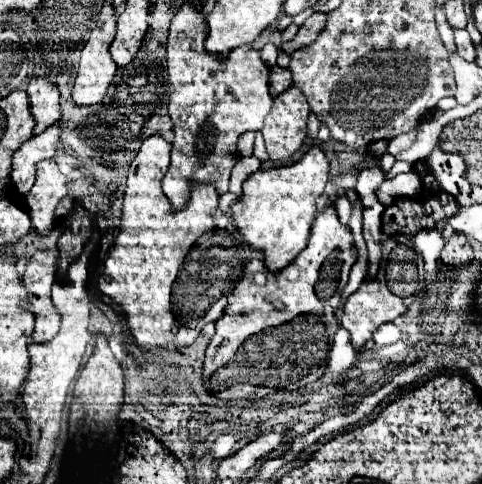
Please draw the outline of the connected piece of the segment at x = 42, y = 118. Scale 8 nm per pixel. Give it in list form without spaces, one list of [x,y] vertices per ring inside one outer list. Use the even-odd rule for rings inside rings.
[[[32,78],[28,82],[28,100],[30,100],[30,112],[36,120],[34,136],[42,134],[46,128],[58,122],[60,118],[60,92],[56,84],[48,82],[46,78]]]

